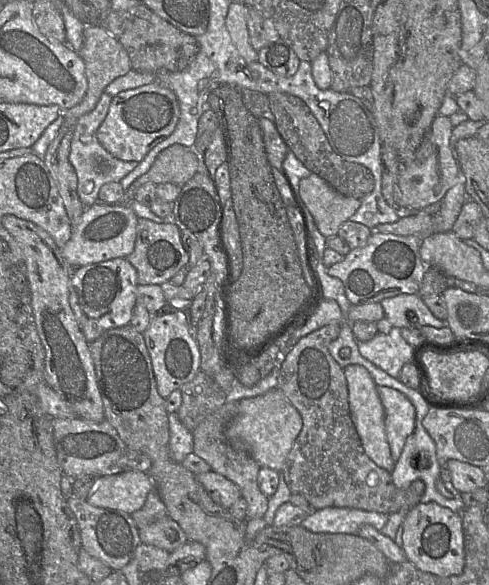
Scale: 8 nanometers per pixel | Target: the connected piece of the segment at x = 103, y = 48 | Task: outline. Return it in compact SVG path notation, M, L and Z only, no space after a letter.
M86 25L83 30L83 45L79 52L85 63L85 75L88 88L84 98L76 106L63 111L65 119L78 120L92 111L108 84L120 76L127 74L132 68L129 56L119 40L98 25Z

